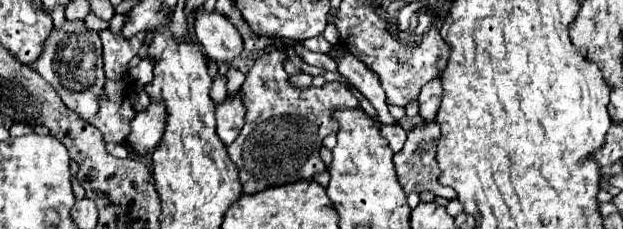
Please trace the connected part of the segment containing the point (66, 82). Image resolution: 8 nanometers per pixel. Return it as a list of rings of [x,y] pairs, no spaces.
[[[65,22],[61,30],[53,30],[45,42],[45,50],[41,58],[31,64],[61,96],[61,100],[69,106],[69,110],[77,112],[83,120],[91,120],[97,116],[99,98],[103,96],[103,54],[99,34],[89,30],[85,22]]]

